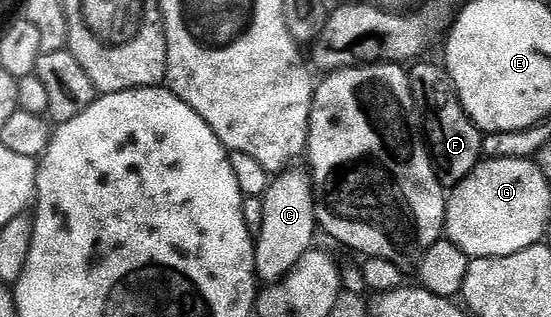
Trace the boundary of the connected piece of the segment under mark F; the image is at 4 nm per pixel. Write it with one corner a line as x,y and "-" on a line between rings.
419,61
409,67
410,87
414,93
414,106
418,110
424,137
430,152
430,160
443,187
453,188
469,176
478,163
483,161
483,131
471,120
462,106
454,82
446,71
445,65
434,62

